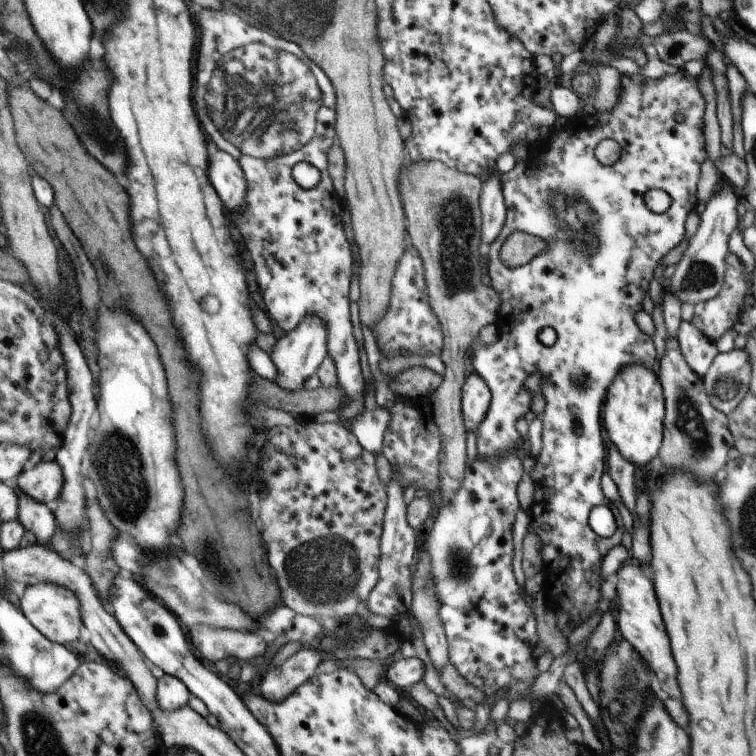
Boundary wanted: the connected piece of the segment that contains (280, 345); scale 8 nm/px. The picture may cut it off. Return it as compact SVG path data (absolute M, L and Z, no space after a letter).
M307 314L307 316L303 316L303 320L293 330L276 339L268 354L271 364L275 366L275 380L273 382L279 388L289 392L303 389L305 380L311 374L315 374L317 366L321 364L328 353L326 335L326 326L321 322L321 318L317 318L315 314Z

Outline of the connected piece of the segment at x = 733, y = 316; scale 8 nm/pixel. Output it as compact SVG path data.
M729 253L722 288L709 301L699 302L693 307L690 323L710 341L717 341L723 333L737 327L738 317L747 294L745 270L737 256Z

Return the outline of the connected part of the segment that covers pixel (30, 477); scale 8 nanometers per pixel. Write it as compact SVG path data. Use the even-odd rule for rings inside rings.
M56 459L40 461L30 470L23 471L17 479L19 488L45 504L59 499L65 486L63 466Z

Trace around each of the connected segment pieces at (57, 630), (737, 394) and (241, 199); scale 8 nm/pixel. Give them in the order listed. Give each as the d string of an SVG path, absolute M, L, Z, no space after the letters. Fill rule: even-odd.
M50 582L28 586L20 599L20 609L41 634L45 634L49 640L59 644L71 644L79 640L81 628L85 628L79 594L75 594L67 586L59 586L59 584Z
M733 348L729 352L717 353L711 361L707 372L700 377L703 382L703 390L707 394L709 404L728 415L733 413L739 402L743 400L750 389L751 380L751 362L750 355L747 354L745 348Z
M211 142L211 182L215 182L231 214L240 214L245 209L246 179L242 167L232 154L217 148L215 142Z

